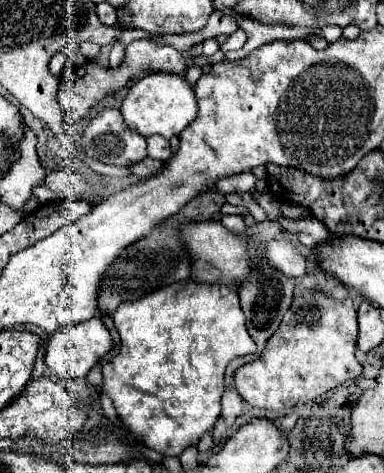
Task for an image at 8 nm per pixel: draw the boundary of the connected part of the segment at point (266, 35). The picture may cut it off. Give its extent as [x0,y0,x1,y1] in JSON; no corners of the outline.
[226,17,305,61]

